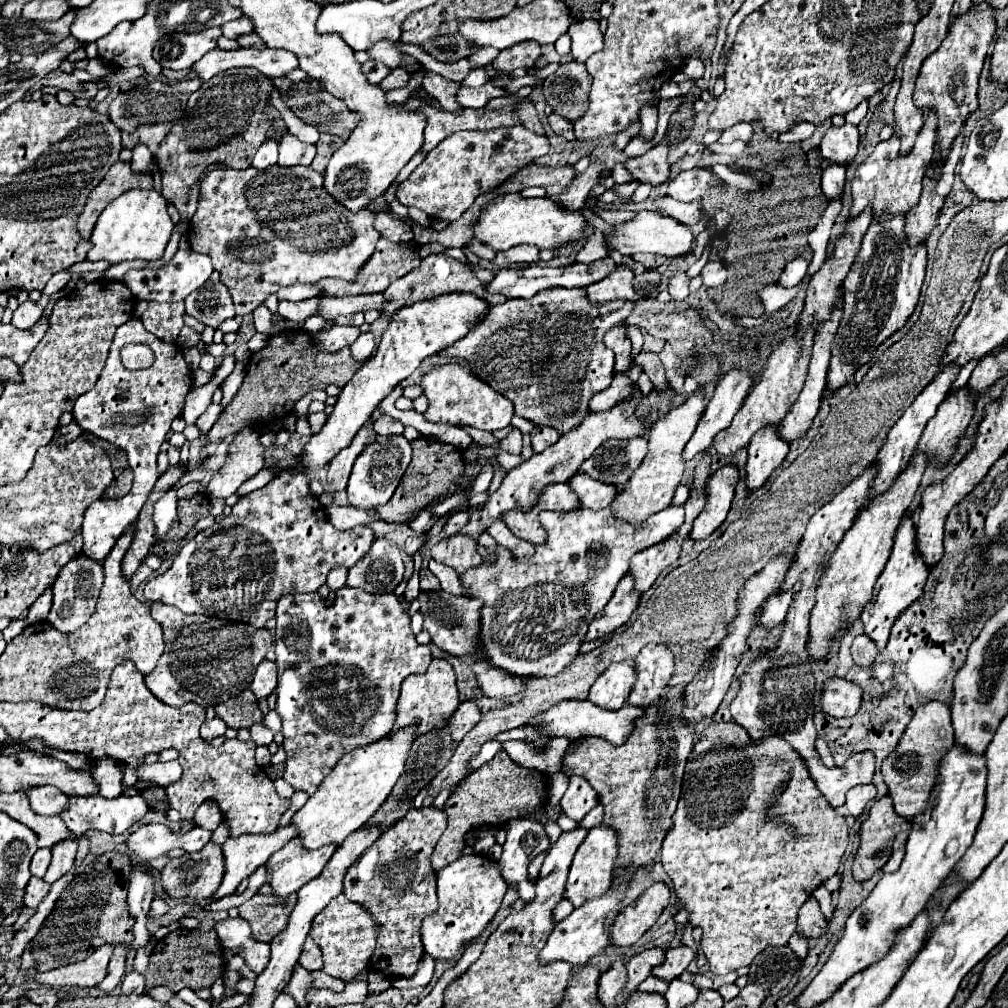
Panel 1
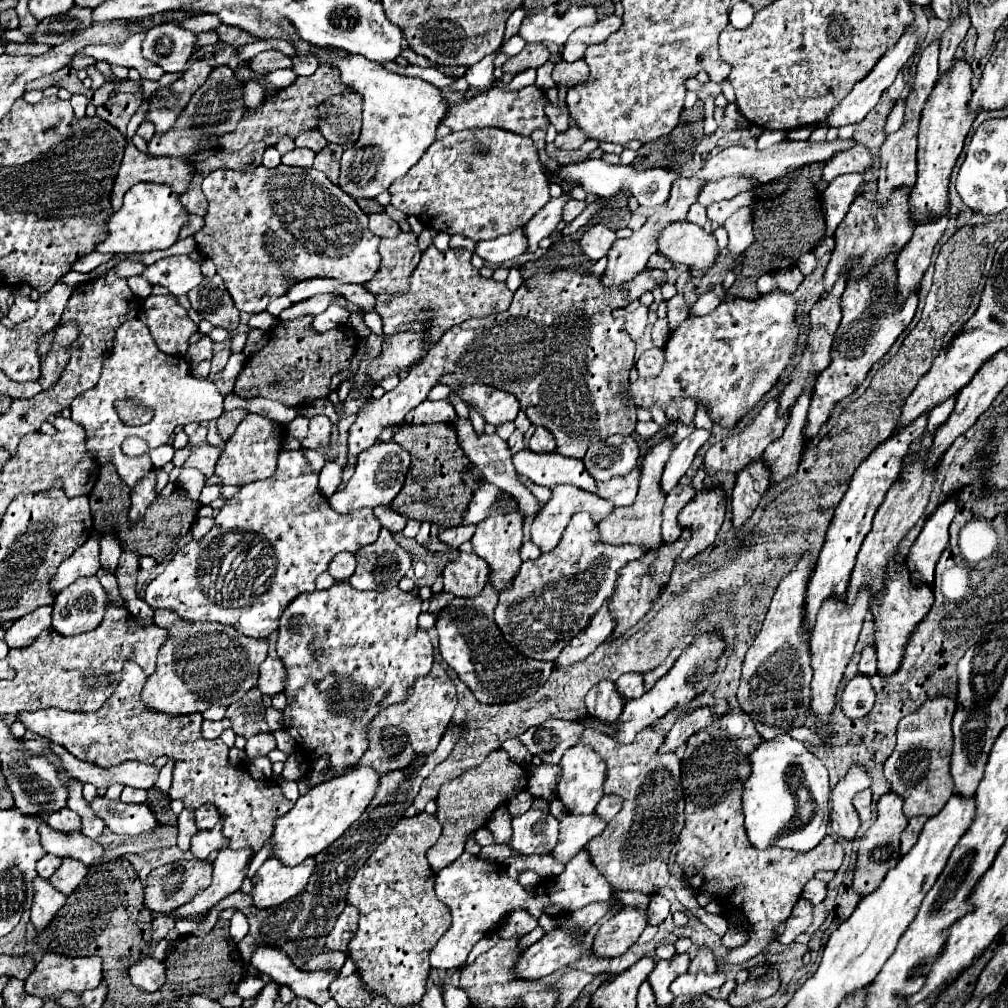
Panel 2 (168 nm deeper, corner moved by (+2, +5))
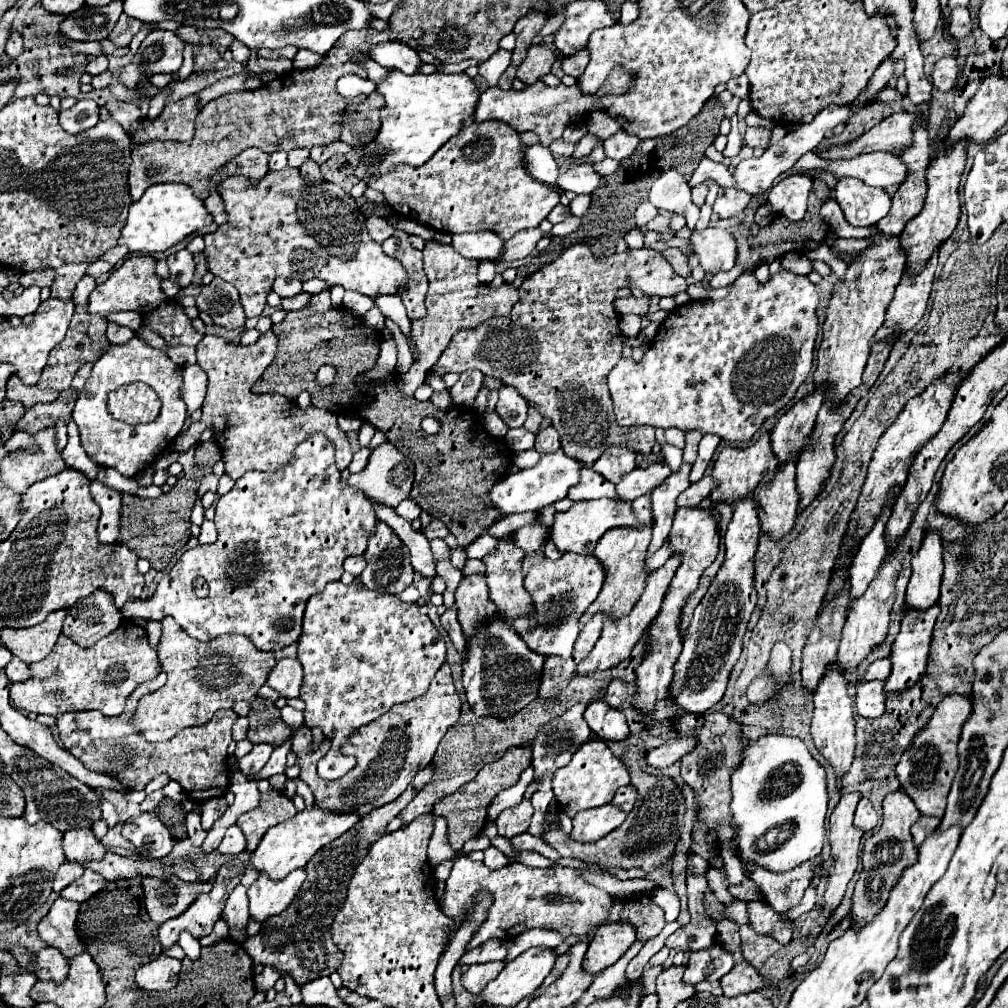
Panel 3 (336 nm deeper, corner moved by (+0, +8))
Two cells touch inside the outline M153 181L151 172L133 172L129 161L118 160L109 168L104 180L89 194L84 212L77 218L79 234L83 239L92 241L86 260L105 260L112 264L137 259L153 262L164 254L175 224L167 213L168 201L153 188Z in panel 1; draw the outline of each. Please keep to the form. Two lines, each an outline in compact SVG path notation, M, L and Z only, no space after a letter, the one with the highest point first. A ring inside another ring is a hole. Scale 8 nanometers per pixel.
M118 160L109 168L104 180L89 194L84 212L77 218L77 229L90 240L97 220L105 207L131 189L154 189L151 172L133 172L131 162Z
M131 189L112 203L109 203L99 216L90 241L91 250L86 260L105 260L109 263L121 263L128 260L144 260L153 262L164 253L175 227L169 213L168 201L155 189Z

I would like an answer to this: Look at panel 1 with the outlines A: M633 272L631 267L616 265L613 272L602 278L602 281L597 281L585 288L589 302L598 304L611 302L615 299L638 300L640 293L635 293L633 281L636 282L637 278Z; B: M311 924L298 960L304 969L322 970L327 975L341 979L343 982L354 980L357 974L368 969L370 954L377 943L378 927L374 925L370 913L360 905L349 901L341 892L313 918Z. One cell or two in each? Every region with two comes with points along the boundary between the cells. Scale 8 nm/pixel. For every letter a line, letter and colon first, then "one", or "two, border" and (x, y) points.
A: one
B: two, border (308, 935), (320, 949), (323, 961), (322, 969)

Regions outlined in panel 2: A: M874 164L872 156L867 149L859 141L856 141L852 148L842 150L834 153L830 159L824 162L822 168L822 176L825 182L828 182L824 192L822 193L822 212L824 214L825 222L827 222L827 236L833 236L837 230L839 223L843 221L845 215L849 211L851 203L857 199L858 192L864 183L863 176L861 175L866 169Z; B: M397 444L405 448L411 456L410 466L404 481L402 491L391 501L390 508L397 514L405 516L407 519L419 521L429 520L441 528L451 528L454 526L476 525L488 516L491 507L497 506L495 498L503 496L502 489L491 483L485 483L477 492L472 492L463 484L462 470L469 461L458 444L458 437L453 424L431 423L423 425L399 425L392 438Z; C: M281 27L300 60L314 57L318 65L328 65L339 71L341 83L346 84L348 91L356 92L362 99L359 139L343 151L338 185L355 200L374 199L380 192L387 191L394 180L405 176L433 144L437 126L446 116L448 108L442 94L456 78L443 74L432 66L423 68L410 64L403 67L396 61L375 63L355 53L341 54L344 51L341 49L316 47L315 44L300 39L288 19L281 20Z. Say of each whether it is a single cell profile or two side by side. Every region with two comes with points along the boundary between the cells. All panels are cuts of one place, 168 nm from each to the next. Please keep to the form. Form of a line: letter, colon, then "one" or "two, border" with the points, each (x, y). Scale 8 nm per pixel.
A: two, border (861, 173), (849, 172), (837, 175), (829, 183)
B: two, border (473, 493), (461, 514), (462, 524)
C: two, border (382, 63), (389, 71), (409, 77), (420, 77), (443, 91)

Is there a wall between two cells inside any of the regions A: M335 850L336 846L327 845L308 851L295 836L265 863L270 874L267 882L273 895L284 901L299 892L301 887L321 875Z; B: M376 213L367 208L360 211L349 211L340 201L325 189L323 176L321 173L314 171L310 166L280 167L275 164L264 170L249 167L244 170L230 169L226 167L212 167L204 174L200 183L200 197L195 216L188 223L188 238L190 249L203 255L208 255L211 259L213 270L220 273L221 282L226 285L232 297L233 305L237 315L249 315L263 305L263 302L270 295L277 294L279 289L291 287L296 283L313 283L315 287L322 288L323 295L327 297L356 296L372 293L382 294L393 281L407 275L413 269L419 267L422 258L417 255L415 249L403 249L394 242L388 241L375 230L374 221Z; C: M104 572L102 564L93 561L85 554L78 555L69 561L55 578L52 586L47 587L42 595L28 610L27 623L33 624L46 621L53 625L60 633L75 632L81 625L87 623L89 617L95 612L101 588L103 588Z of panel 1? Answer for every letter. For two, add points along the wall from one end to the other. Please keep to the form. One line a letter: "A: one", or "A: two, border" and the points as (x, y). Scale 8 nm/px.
A: one
B: two, border (381, 236), (375, 244), (373, 254), (354, 280), (325, 277), (315, 284)
C: two, border (52, 586), (52, 602), (46, 619)

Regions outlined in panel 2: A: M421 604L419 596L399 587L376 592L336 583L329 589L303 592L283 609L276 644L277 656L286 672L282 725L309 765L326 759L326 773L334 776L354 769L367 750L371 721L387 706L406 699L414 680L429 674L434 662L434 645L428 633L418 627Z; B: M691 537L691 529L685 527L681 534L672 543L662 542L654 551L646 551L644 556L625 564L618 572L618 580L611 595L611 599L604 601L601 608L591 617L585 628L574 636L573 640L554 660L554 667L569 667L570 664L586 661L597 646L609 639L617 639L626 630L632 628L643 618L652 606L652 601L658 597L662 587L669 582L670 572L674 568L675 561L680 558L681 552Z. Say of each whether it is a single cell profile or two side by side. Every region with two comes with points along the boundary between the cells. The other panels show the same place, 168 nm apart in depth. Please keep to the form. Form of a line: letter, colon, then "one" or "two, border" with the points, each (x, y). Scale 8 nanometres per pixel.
A: one
B: two, border (608, 600), (607, 609), (615, 622), (614, 629), (609, 636), (610, 638)

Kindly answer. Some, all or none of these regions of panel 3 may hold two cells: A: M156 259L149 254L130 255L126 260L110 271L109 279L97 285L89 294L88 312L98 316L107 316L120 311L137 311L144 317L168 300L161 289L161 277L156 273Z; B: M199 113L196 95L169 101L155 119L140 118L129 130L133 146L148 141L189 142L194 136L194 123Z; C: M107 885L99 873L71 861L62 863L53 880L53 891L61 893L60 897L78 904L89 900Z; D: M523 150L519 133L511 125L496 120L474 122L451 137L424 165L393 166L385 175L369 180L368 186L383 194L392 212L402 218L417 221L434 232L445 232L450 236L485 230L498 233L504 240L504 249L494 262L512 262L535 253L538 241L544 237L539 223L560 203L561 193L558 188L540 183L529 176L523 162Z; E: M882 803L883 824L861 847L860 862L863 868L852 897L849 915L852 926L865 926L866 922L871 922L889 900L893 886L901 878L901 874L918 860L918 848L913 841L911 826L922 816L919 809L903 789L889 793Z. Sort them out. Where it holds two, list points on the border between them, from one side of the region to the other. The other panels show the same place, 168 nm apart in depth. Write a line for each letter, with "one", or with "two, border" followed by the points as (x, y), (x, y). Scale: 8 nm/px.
A: one
B: one
C: two, border (84, 867), (81, 876), (60, 892)
D: two, border (538, 228), (519, 230), (504, 241)
E: one

